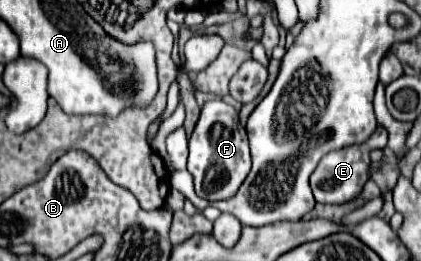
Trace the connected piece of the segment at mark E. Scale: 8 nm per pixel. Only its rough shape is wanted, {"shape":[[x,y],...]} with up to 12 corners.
{"shape":[[377,127],[361,145],[327,153],[311,173],[317,203],[361,195],[369,153],[387,145]]}

